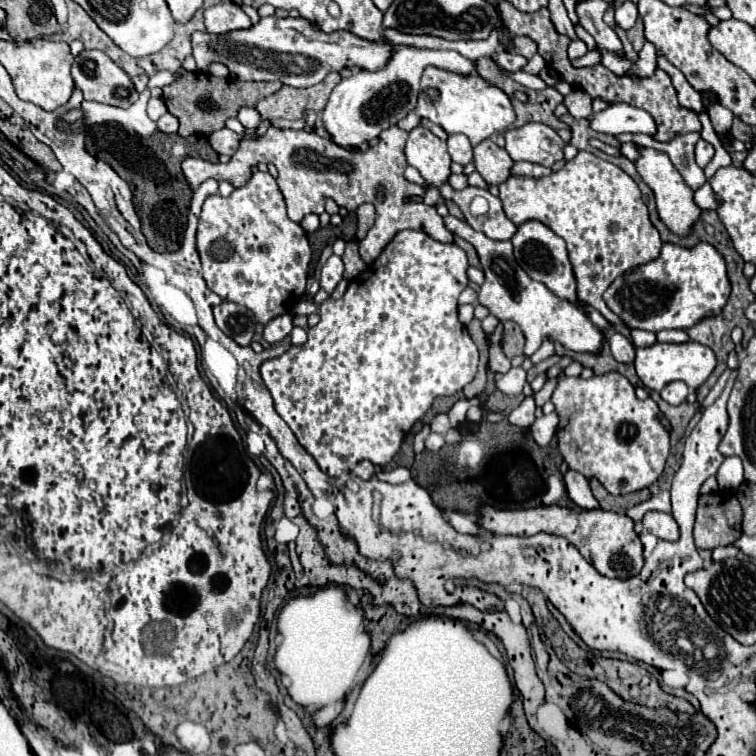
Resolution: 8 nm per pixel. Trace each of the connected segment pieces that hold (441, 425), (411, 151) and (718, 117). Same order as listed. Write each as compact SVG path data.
M439 413L439 415L433 417L433 421L431 421L431 431L433 431L433 433L445 435L449 429L451 429L451 425L449 425L449 419L447 419L445 413Z
M415 127L409 131L405 145L407 163L415 167L429 185L443 185L451 175L451 157L447 153L447 143L435 137L425 127Z
M715 103L715 105L707 107L707 113L709 113L709 117L711 117L711 123L713 123L717 135L723 135L723 133L729 131L731 121L733 121L733 113L731 113L727 107Z

